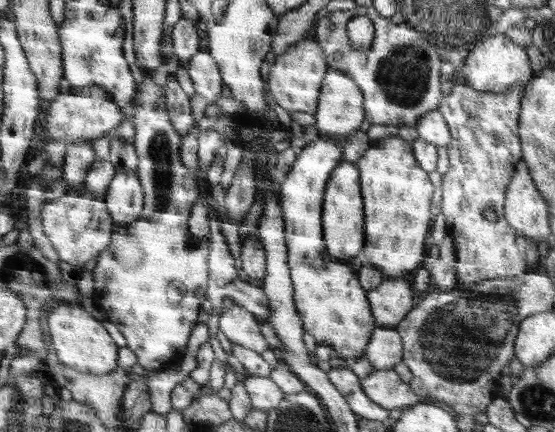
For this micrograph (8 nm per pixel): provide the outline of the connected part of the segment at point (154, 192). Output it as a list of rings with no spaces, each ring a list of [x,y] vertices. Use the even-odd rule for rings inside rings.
[[[142,68],[144,81],[137,88],[137,95],[133,99],[134,115],[130,119],[135,132],[134,145],[139,158],[137,175],[145,189],[145,213],[141,219],[130,226],[116,226],[110,244],[97,257],[97,263],[92,274],[95,293],[93,298],[107,313],[108,319],[118,327],[125,337],[126,347],[134,352],[138,363],[147,370],[166,370],[176,365],[180,357],[186,353],[188,337],[192,327],[200,315],[200,303],[206,292],[206,261],[208,245],[204,241],[192,243],[188,237],[188,221],[192,203],[198,199],[198,183],[196,175],[180,163],[181,133],[173,125],[169,117],[165,89],[162,84],[157,85],[152,80],[152,71]],[[170,283],[180,283],[184,293],[178,303],[168,301],[166,289]]]

